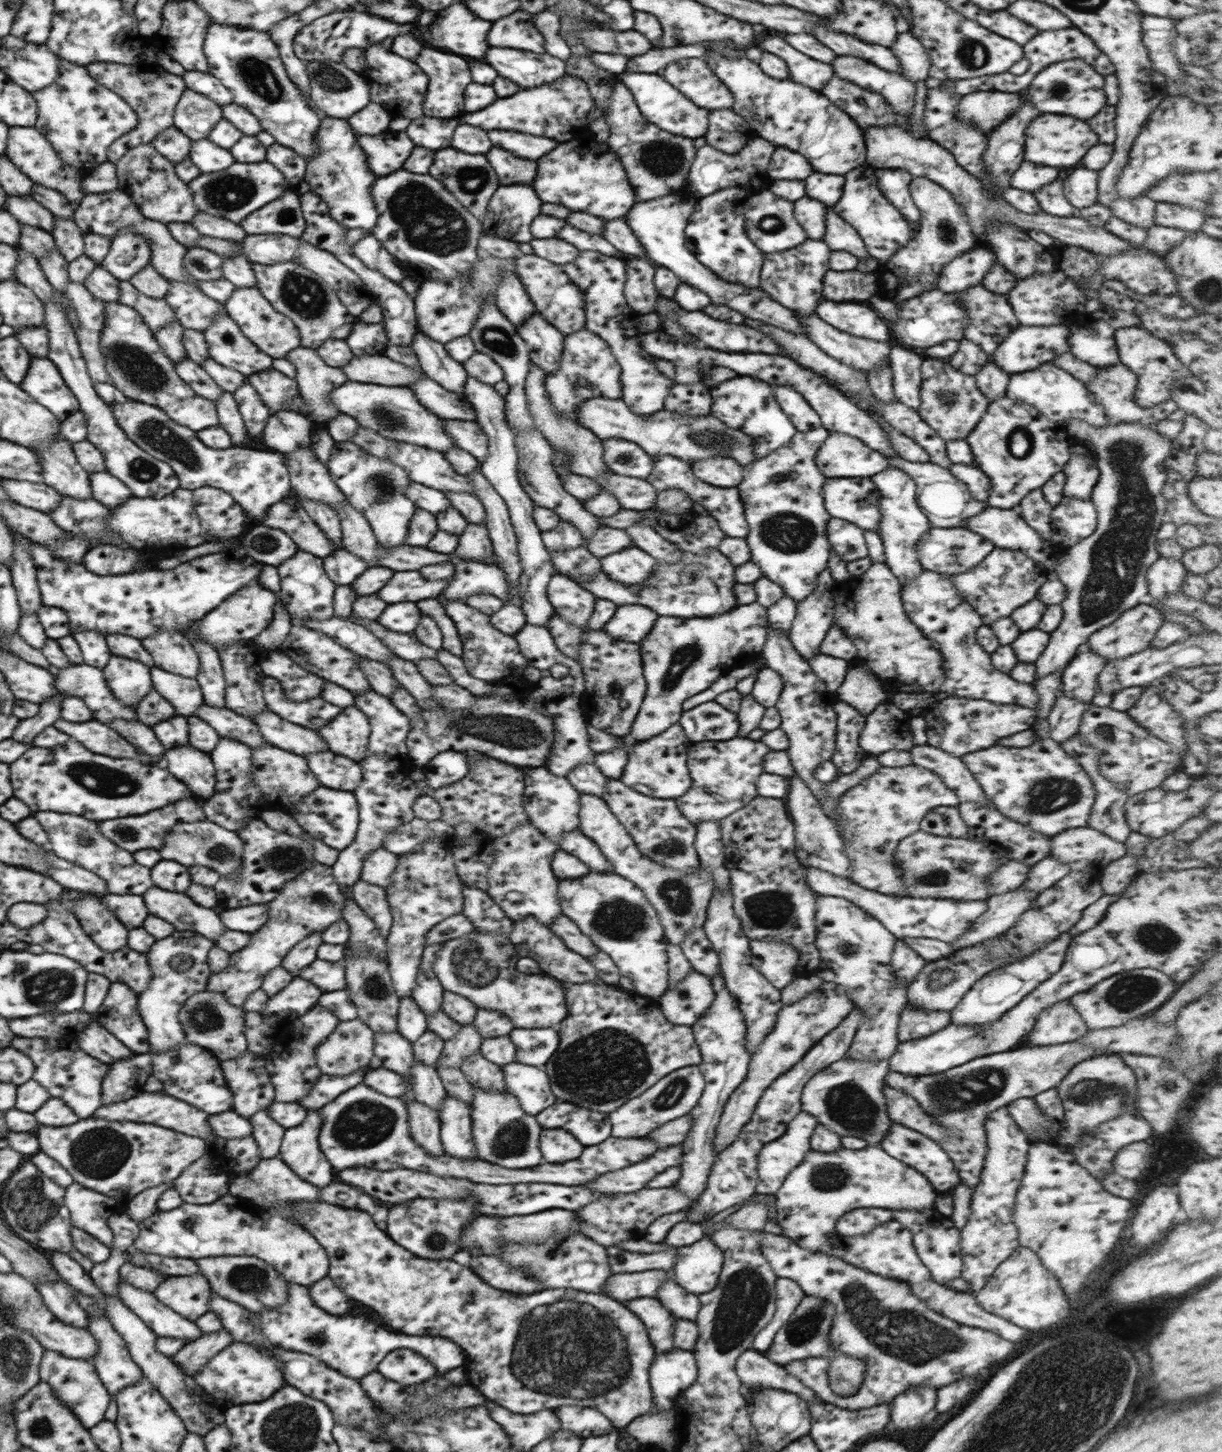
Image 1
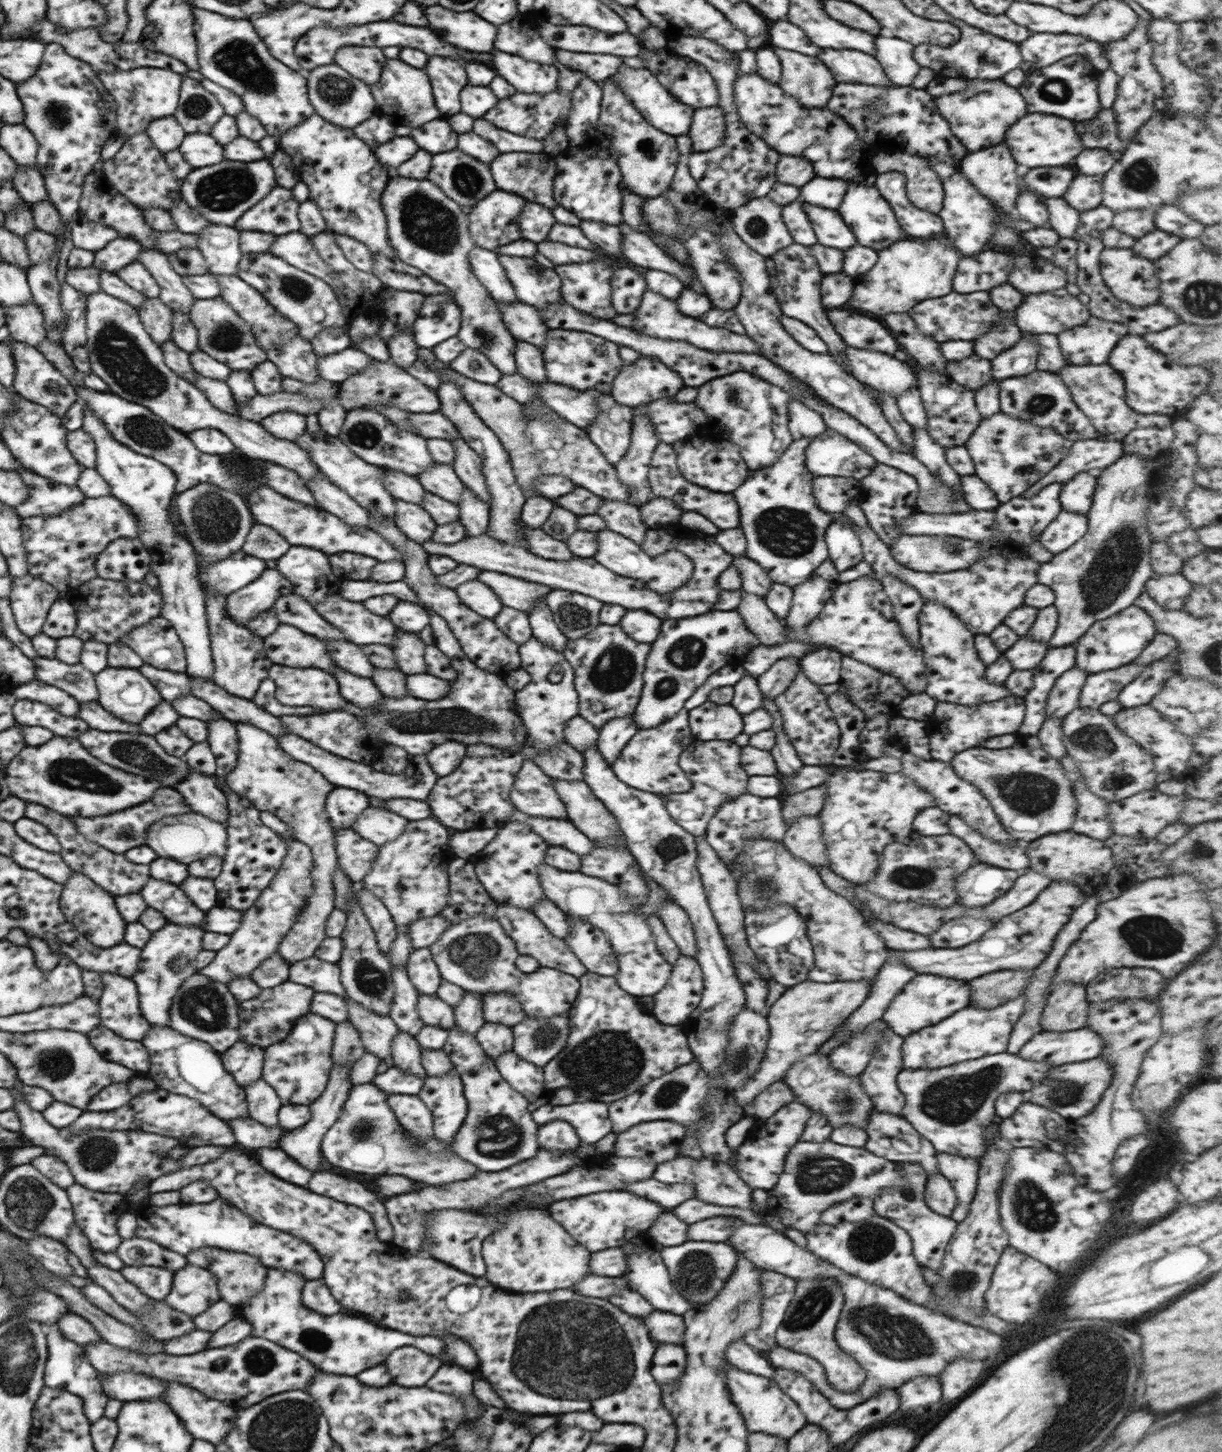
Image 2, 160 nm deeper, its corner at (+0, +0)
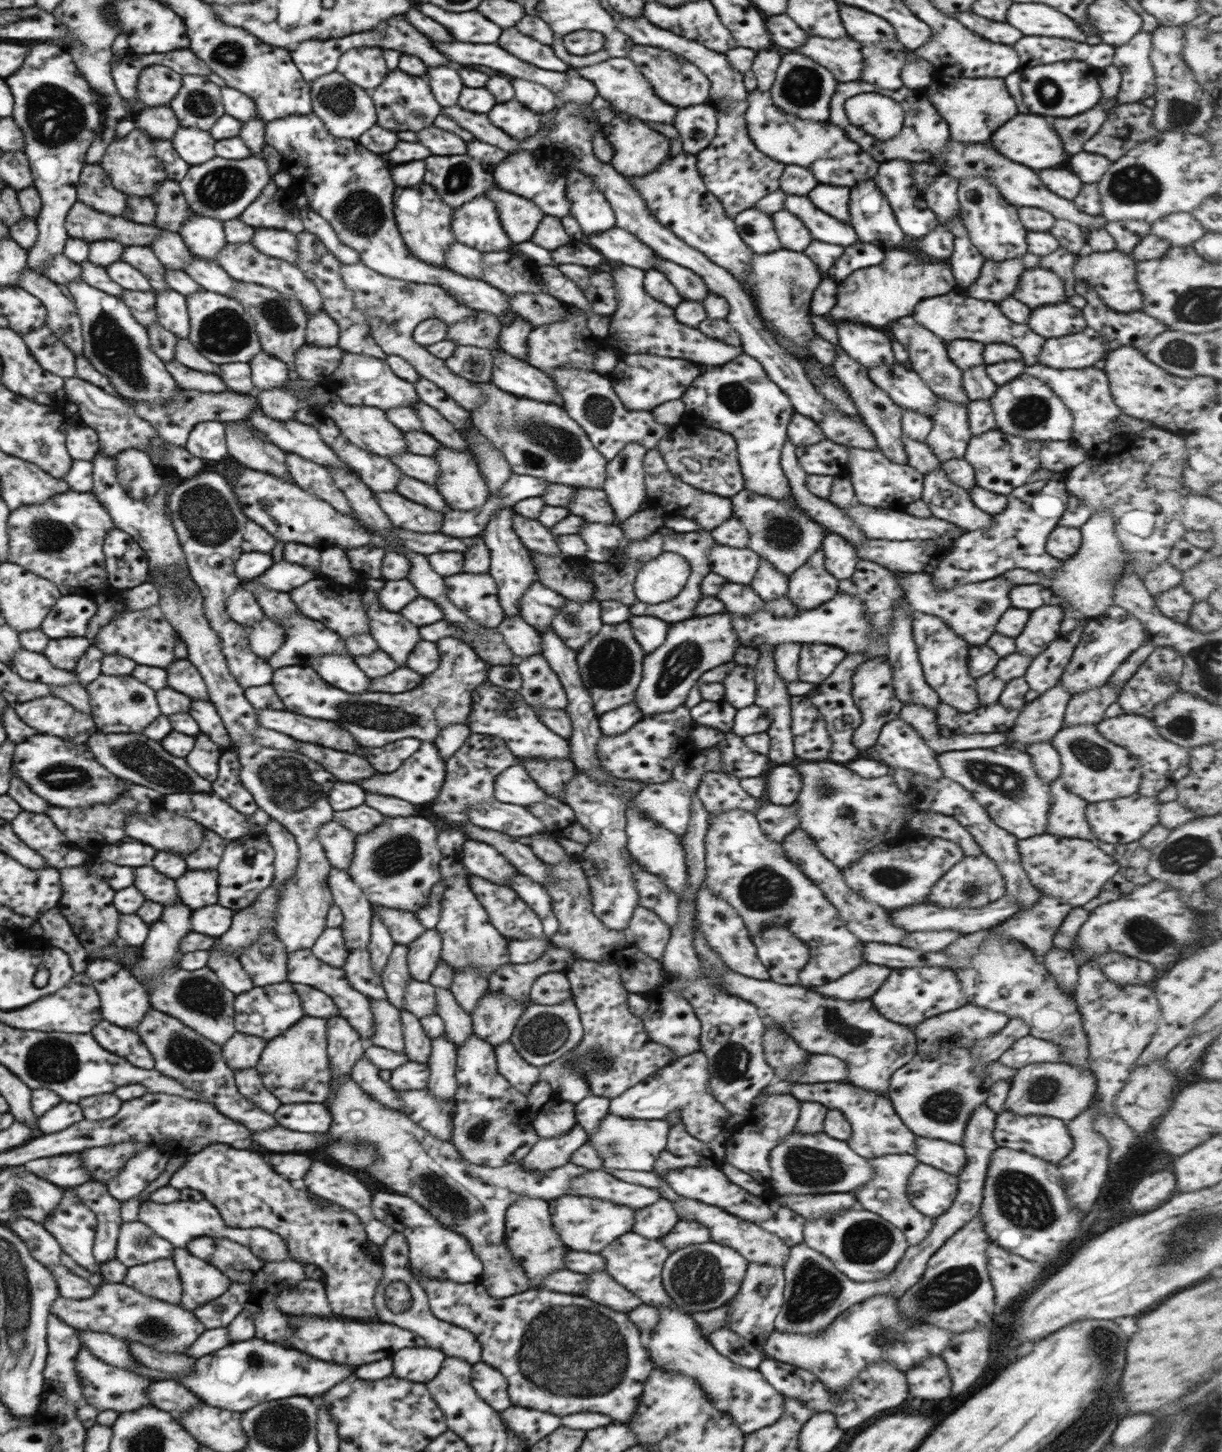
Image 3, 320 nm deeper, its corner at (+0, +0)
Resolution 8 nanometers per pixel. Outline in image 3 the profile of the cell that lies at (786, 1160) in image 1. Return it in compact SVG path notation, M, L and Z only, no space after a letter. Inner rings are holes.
M790 1094L766 1096L759 1104L756 1103L748 1116L738 1125L735 1132L725 1141L725 1163L728 1163L746 1174L750 1174L754 1180L764 1184L771 1178L769 1164L770 1151L792 1132L796 1130L800 1115L800 1101Z

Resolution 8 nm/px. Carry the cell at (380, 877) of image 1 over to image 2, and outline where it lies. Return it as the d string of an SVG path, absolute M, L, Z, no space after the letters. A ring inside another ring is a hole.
M354 829L335 830L337 868L359 885L377 859L378 845L362 838Z

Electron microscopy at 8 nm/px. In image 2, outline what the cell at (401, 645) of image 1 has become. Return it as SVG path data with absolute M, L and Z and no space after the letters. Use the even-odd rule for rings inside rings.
M340 592L327 596L321 603L314 603L313 607L324 620L336 626L338 631L342 631L342 635L350 640L350 643L360 646L384 644L391 649L396 644L396 628L388 617L378 616L370 612L361 602L350 602L350 600L342 598Z

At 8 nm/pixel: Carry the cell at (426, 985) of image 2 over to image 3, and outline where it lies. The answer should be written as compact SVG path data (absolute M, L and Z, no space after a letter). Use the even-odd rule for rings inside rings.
M435 928L426 929L424 934L407 944L407 961L412 979L422 982L429 980L441 960L442 945L442 937Z

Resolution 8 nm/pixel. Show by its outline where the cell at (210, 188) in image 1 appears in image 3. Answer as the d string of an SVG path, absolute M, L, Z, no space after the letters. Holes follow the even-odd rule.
M214 157L204 164L191 166L179 186L192 214L226 222L239 219L242 212L258 199L258 195L271 181L268 166L263 158L226 160Z

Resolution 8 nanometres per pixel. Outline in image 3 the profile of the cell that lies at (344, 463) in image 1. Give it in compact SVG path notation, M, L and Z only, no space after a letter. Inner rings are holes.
M256 407L248 421L254 425L260 432L267 436L270 443L275 444L286 453L296 453L306 460L311 460L320 466L336 467L339 469L350 469L342 462L337 452L330 448L316 428L301 424L296 420L290 422L280 422L268 418L260 407Z

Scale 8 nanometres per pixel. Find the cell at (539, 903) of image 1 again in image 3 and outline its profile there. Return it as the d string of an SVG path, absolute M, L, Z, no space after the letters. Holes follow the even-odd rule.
M467 839L461 863L469 876L476 875L494 884L508 885L517 868L496 848L482 841Z

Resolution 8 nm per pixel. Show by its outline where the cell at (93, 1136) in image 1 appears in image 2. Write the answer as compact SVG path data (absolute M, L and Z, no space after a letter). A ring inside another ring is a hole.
M20 1084L10 1087L14 1097L14 1113L22 1123L21 1134L26 1142L44 1148L48 1155L55 1156L66 1163L75 1183L89 1188L91 1191L103 1193L125 1193L134 1183L148 1182L158 1179L162 1174L174 1172L178 1158L182 1158L190 1149L188 1145L174 1137L156 1135L141 1131L108 1131L102 1129L88 1129L82 1133L72 1133L70 1128L55 1128L44 1118L42 1112L36 1112L27 1106L20 1090Z

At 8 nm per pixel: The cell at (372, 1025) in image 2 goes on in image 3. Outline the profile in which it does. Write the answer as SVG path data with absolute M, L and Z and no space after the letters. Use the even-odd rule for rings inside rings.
M301 950L287 953L287 980L290 983L300 983L317 988L327 994L334 1000L338 1007L339 1015L346 1019L355 1031L361 1036L362 1046L366 1049L373 1045L371 1034L374 1032L374 1017L371 1011L369 998L358 992L346 978L345 970L342 968L330 966L322 962L317 956L313 955L311 950Z

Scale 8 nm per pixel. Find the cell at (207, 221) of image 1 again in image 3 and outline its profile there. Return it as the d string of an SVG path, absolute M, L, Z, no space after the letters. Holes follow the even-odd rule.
M164 180L154 195L151 202L156 205L156 222L154 226L162 230L179 232L182 224L190 218L191 210L182 195L181 187L174 180Z

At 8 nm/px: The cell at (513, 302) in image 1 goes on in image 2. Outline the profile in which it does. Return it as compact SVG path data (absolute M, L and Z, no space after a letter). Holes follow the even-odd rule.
M474 247L470 251L468 262L476 279L480 281L480 284L486 288L486 291L496 302L511 303L519 301L515 295L516 291L512 287L512 281L508 279L496 252Z

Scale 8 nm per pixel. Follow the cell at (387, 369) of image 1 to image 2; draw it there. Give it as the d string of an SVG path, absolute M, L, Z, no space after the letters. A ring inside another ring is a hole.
M352 346L342 352L319 356L317 358L317 373L319 378L330 380L339 385L346 385L346 380L359 373L375 360Z

